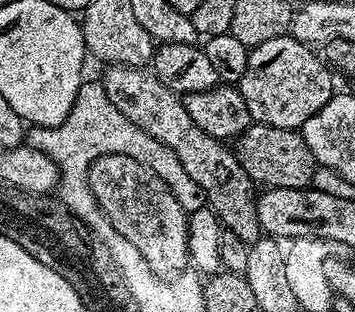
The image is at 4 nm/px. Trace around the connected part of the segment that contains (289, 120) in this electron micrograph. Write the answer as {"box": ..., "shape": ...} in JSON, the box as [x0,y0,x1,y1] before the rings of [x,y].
{"box":[238,34,334,130],"shape":[[[288,34],[266,44],[258,44],[248,51],[246,72],[238,89],[246,108],[250,108],[253,123],[287,130],[300,130],[326,103],[334,97],[332,78],[334,74],[307,42],[299,42]]]}

